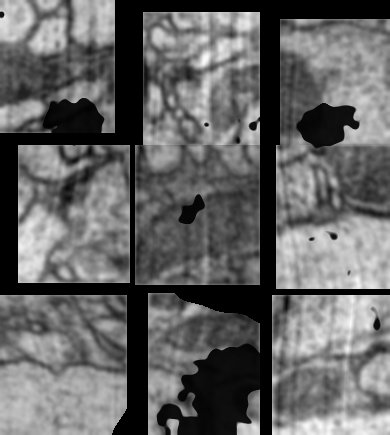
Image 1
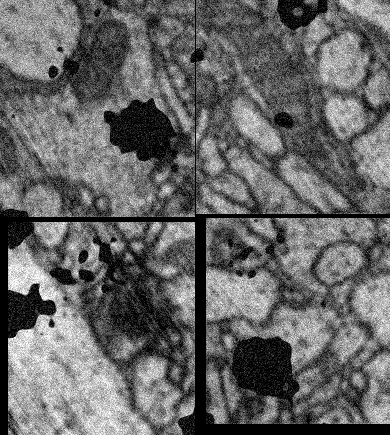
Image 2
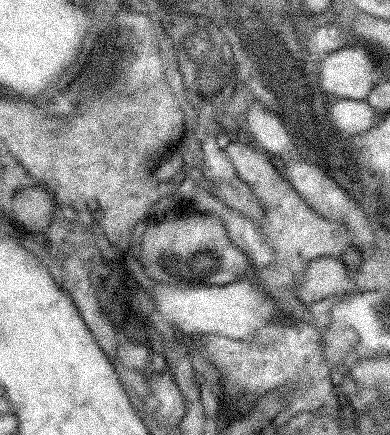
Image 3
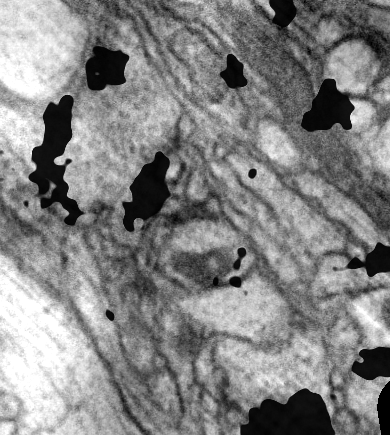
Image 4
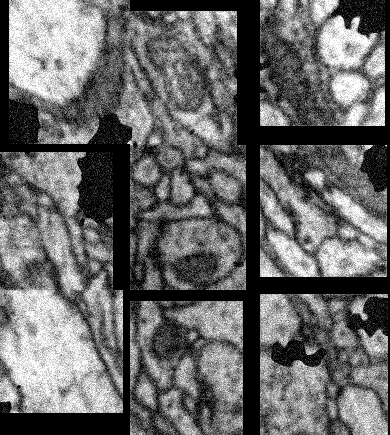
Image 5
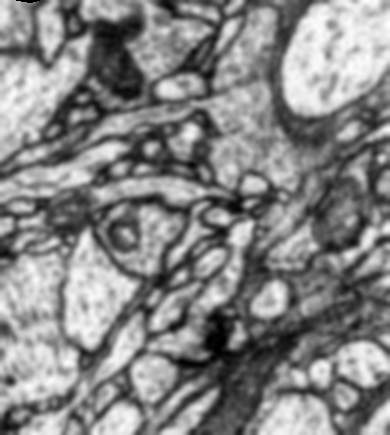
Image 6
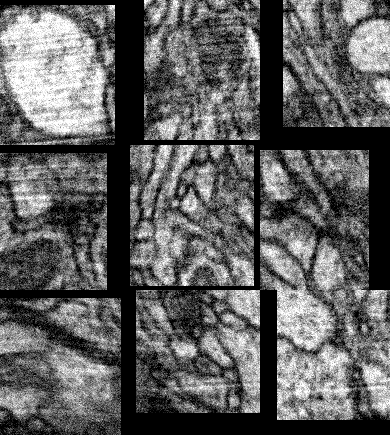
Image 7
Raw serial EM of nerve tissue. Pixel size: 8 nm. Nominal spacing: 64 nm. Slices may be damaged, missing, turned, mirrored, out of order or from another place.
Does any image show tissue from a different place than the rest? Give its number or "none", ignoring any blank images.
none

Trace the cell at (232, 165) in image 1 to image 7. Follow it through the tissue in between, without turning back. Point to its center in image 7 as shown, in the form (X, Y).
(354, 7)

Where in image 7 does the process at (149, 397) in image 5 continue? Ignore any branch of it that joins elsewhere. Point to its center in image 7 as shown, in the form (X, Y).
(185, 348)

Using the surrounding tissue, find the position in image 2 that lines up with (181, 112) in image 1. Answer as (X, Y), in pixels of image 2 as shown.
(156, 209)

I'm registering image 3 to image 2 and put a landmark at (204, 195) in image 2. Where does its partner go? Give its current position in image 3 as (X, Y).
(199, 199)

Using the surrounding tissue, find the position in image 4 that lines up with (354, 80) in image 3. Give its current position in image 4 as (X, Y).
(353, 75)

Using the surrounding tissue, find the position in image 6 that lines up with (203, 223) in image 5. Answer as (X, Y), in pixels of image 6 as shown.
(178, 235)

